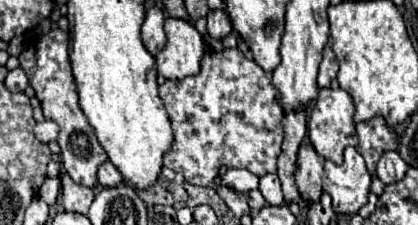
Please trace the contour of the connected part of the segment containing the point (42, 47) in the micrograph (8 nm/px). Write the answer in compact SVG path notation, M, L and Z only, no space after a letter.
M51 29L45 37L29 43L25 51L19 55L19 61L21 61L21 69L29 75L29 83L33 85L41 101L45 119L53 119L61 129L57 143L61 147L61 163L65 171L79 185L89 185L91 189L95 189L99 185L97 165L107 161L107 153L99 145L93 127L89 125L87 117L79 107L77 83L73 81L73 73L69 65L69 35L63 33L61 29Z

